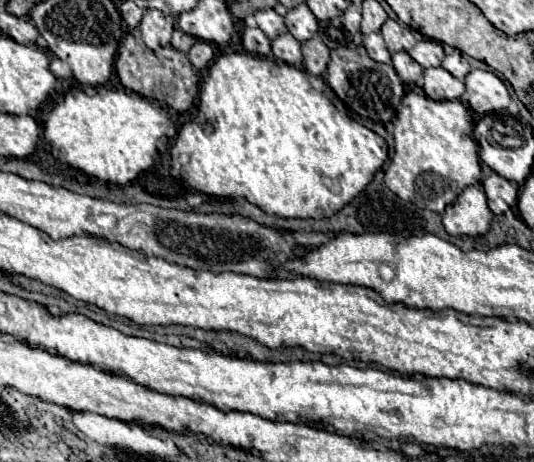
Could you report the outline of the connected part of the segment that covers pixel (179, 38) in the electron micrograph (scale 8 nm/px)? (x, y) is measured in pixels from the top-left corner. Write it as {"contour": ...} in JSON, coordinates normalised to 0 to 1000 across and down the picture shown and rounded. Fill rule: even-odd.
{"contour":[[[330,61],[326,74],[322,74],[322,100],[326,100],[330,108],[345,113],[345,117],[356,108],[356,100],[360,100],[363,91],[367,91],[367,82],[356,78],[356,74],[348,74],[348,69],[341,69],[337,61]]]}

